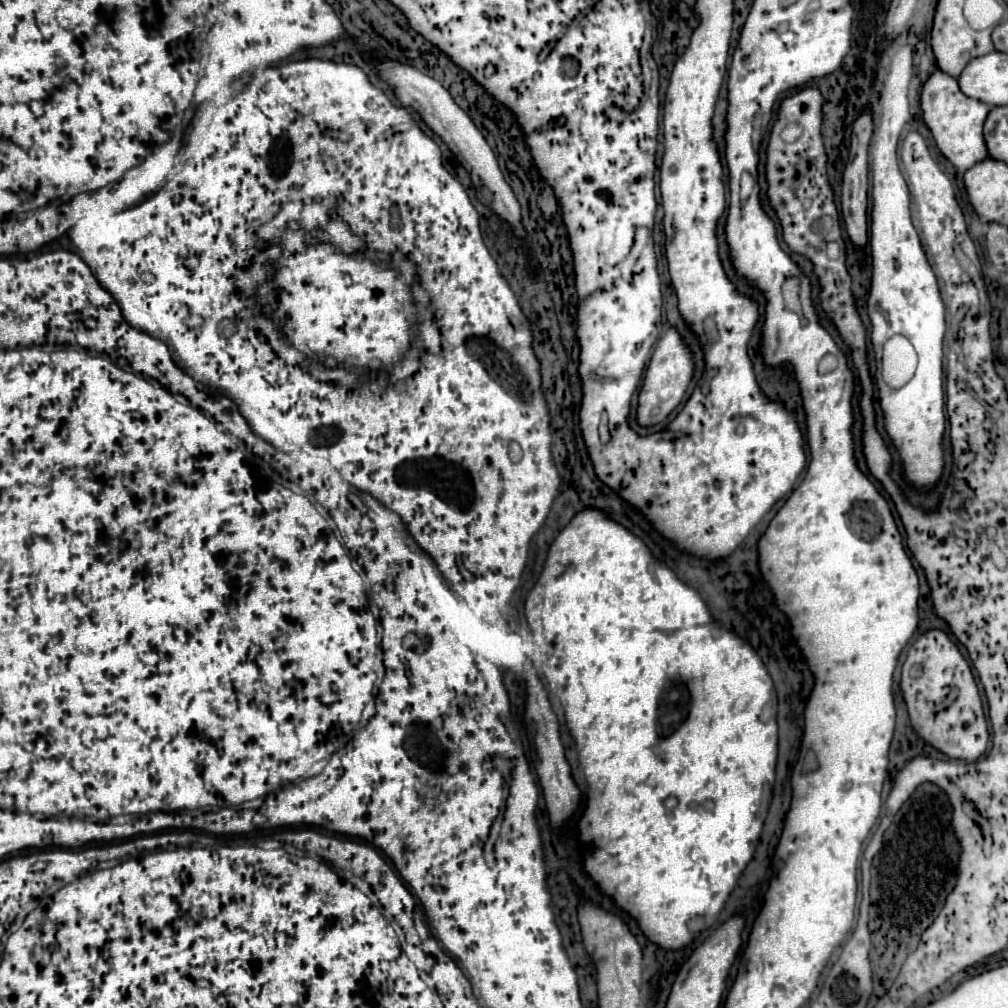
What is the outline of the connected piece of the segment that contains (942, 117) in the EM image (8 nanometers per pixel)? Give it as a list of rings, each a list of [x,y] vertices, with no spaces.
[[[935,70],[921,88],[921,110],[923,110],[923,122],[931,130],[937,148],[959,172],[965,172],[975,162],[987,158],[987,148],[983,142],[983,122],[991,108],[979,100],[967,98],[959,90],[955,78],[943,74],[941,70]]]

